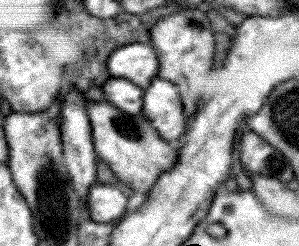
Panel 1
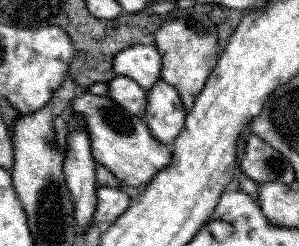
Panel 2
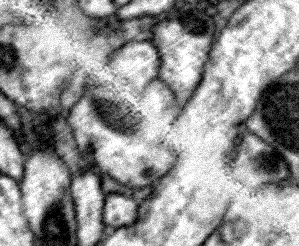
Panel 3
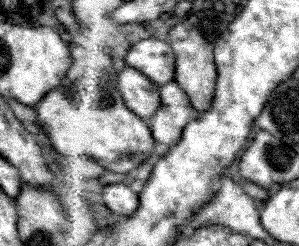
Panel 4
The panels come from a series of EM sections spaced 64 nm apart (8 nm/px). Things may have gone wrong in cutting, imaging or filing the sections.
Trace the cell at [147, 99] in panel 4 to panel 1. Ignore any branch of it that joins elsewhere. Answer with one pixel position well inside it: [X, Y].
[122, 93]

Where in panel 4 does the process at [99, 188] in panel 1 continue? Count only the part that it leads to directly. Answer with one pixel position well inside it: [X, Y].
[122, 200]

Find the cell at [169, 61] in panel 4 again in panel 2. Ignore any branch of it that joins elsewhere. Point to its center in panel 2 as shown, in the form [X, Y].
[143, 63]

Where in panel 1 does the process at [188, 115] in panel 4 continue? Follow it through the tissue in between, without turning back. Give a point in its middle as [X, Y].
[163, 108]

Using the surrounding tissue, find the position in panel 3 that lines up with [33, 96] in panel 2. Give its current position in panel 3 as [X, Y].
[40, 101]

